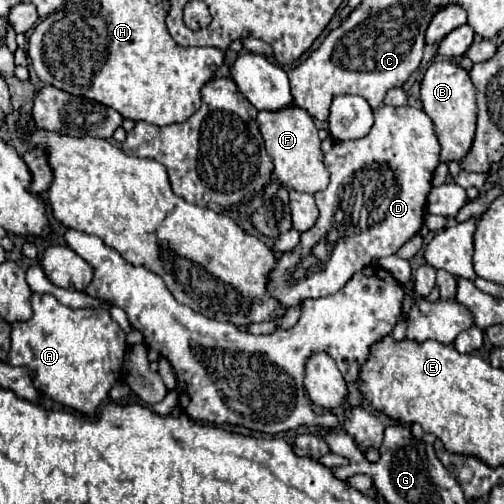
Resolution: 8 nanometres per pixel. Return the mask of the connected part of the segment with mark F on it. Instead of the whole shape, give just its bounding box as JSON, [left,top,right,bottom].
[256,104,328,194]

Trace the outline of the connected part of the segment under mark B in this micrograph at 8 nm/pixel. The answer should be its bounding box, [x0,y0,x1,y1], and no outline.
[420,60,476,164]

